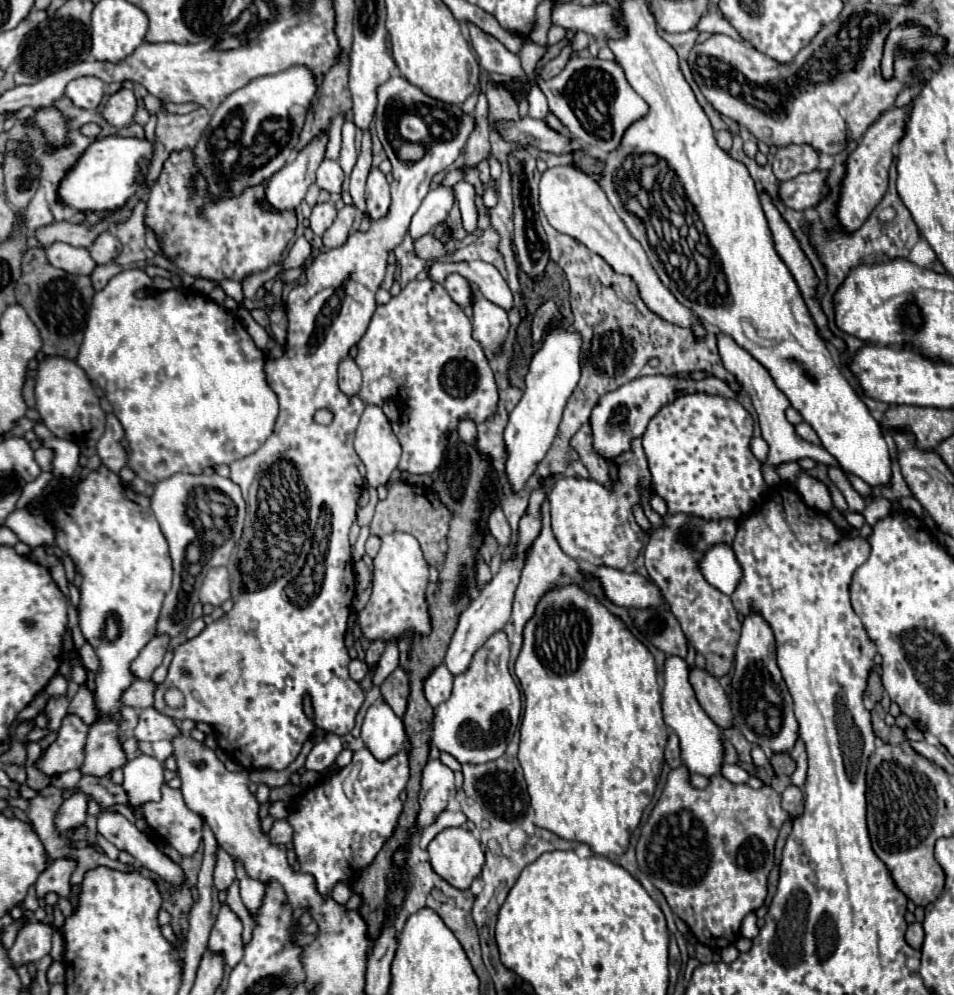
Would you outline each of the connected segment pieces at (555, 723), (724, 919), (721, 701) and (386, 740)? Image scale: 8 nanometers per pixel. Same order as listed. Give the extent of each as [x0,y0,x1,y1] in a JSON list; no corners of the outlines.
[[515,585,667,855],[637,765,789,945],[691,669,733,729],[361,701,407,761]]

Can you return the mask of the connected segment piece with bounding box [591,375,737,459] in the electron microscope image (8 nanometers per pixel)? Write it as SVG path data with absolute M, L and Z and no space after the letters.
M653 375L653 377L637 377L625 387L619 387L617 391L611 391L609 395L603 395L599 403L595 405L591 413L591 427L593 427L593 447L595 451L601 451L605 459L613 459L613 455L621 455L625 447L629 447L629 439L633 435L643 435L647 429L647 423L657 415L657 411L669 403L673 403L681 395L689 393L707 393L707 395L721 395L735 399L737 393L731 391L731 387L713 377L705 377L701 381L695 379L677 379L673 375Z

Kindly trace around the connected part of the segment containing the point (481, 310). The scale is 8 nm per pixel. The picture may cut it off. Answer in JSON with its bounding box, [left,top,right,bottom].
[473,289,509,355]

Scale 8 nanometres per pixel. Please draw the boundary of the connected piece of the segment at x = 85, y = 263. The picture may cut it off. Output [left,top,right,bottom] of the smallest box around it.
[45,243,97,275]

